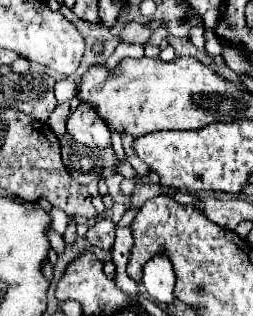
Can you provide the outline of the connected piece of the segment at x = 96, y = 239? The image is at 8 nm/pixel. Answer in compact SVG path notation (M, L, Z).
M102 218L94 226L88 228L86 238L92 246L98 246L102 250L110 250L114 244L114 232L116 232L116 224L112 220Z

